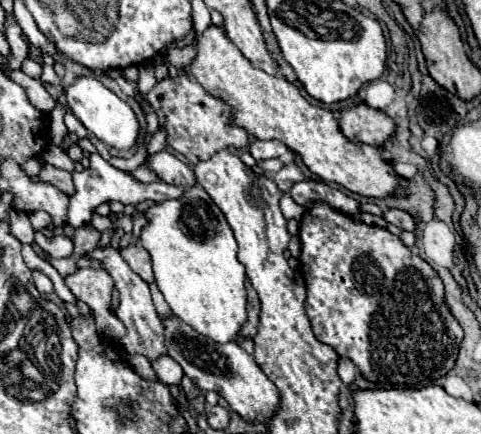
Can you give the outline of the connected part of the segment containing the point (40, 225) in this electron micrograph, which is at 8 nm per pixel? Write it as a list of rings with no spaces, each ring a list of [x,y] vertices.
[[[35,211],[35,213],[29,213],[29,219],[31,219],[33,229],[47,229],[47,227],[53,223],[51,215],[49,215],[49,213],[45,213],[45,211]]]

